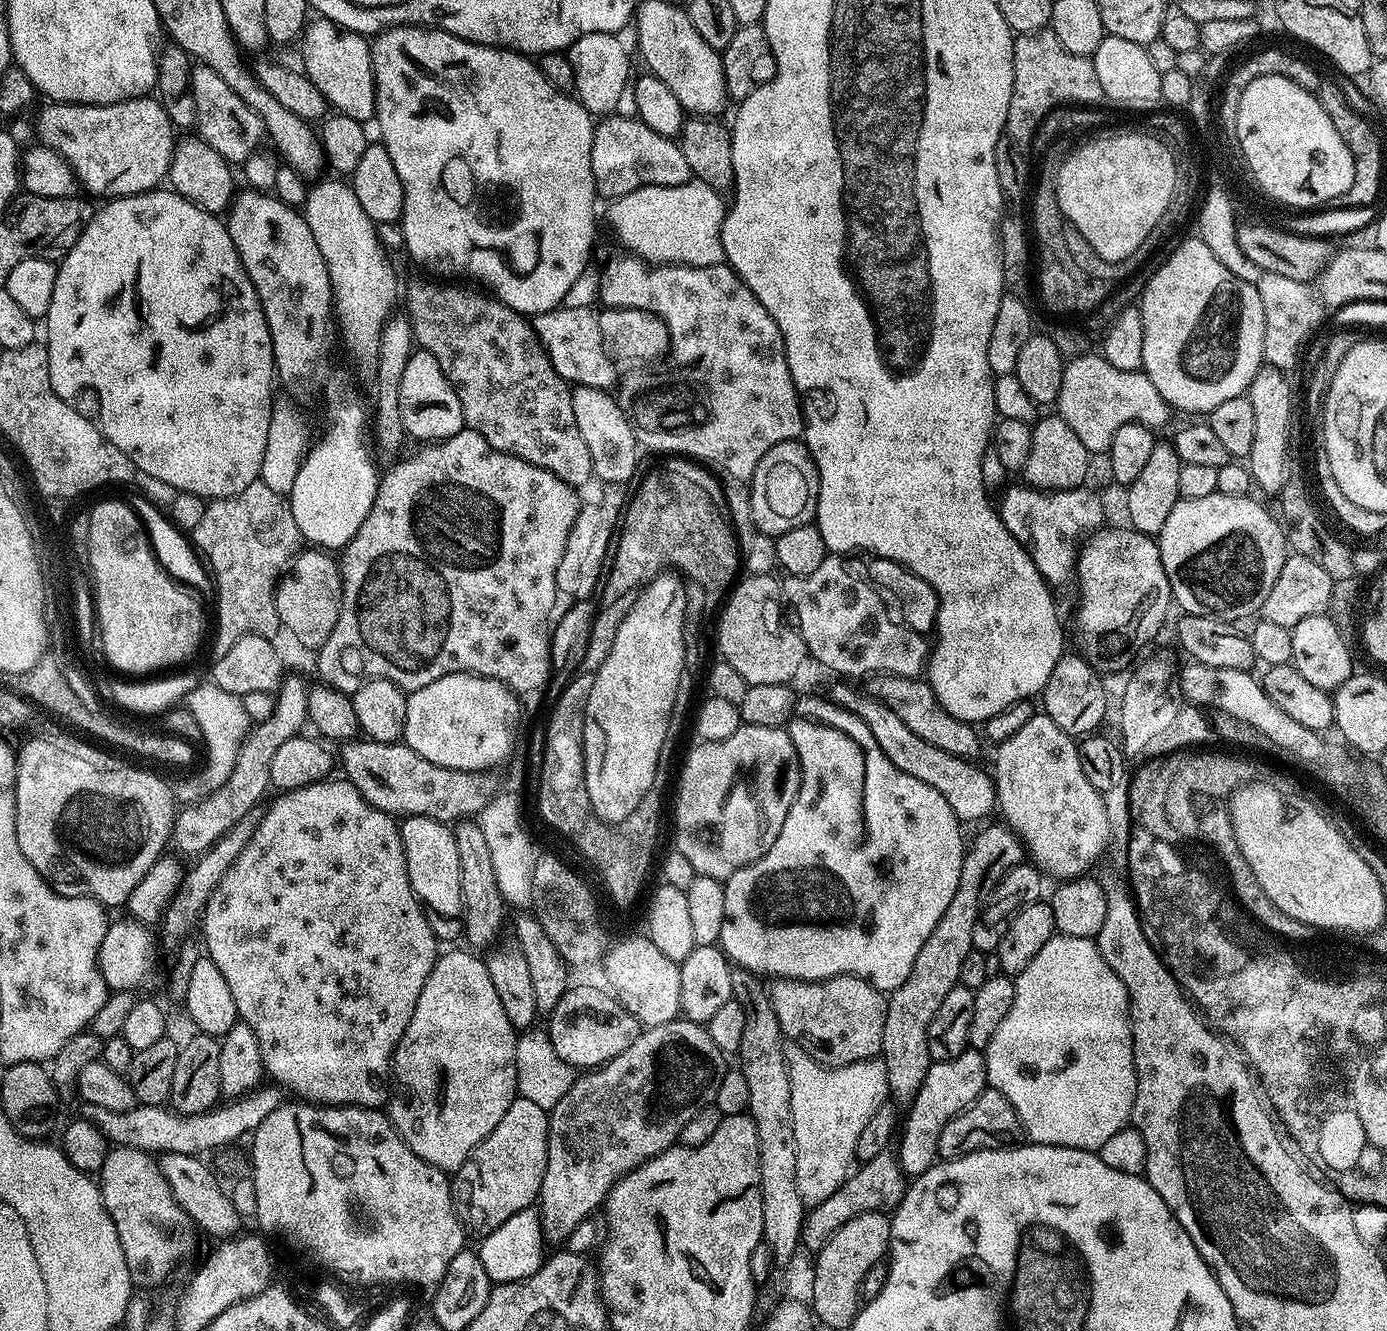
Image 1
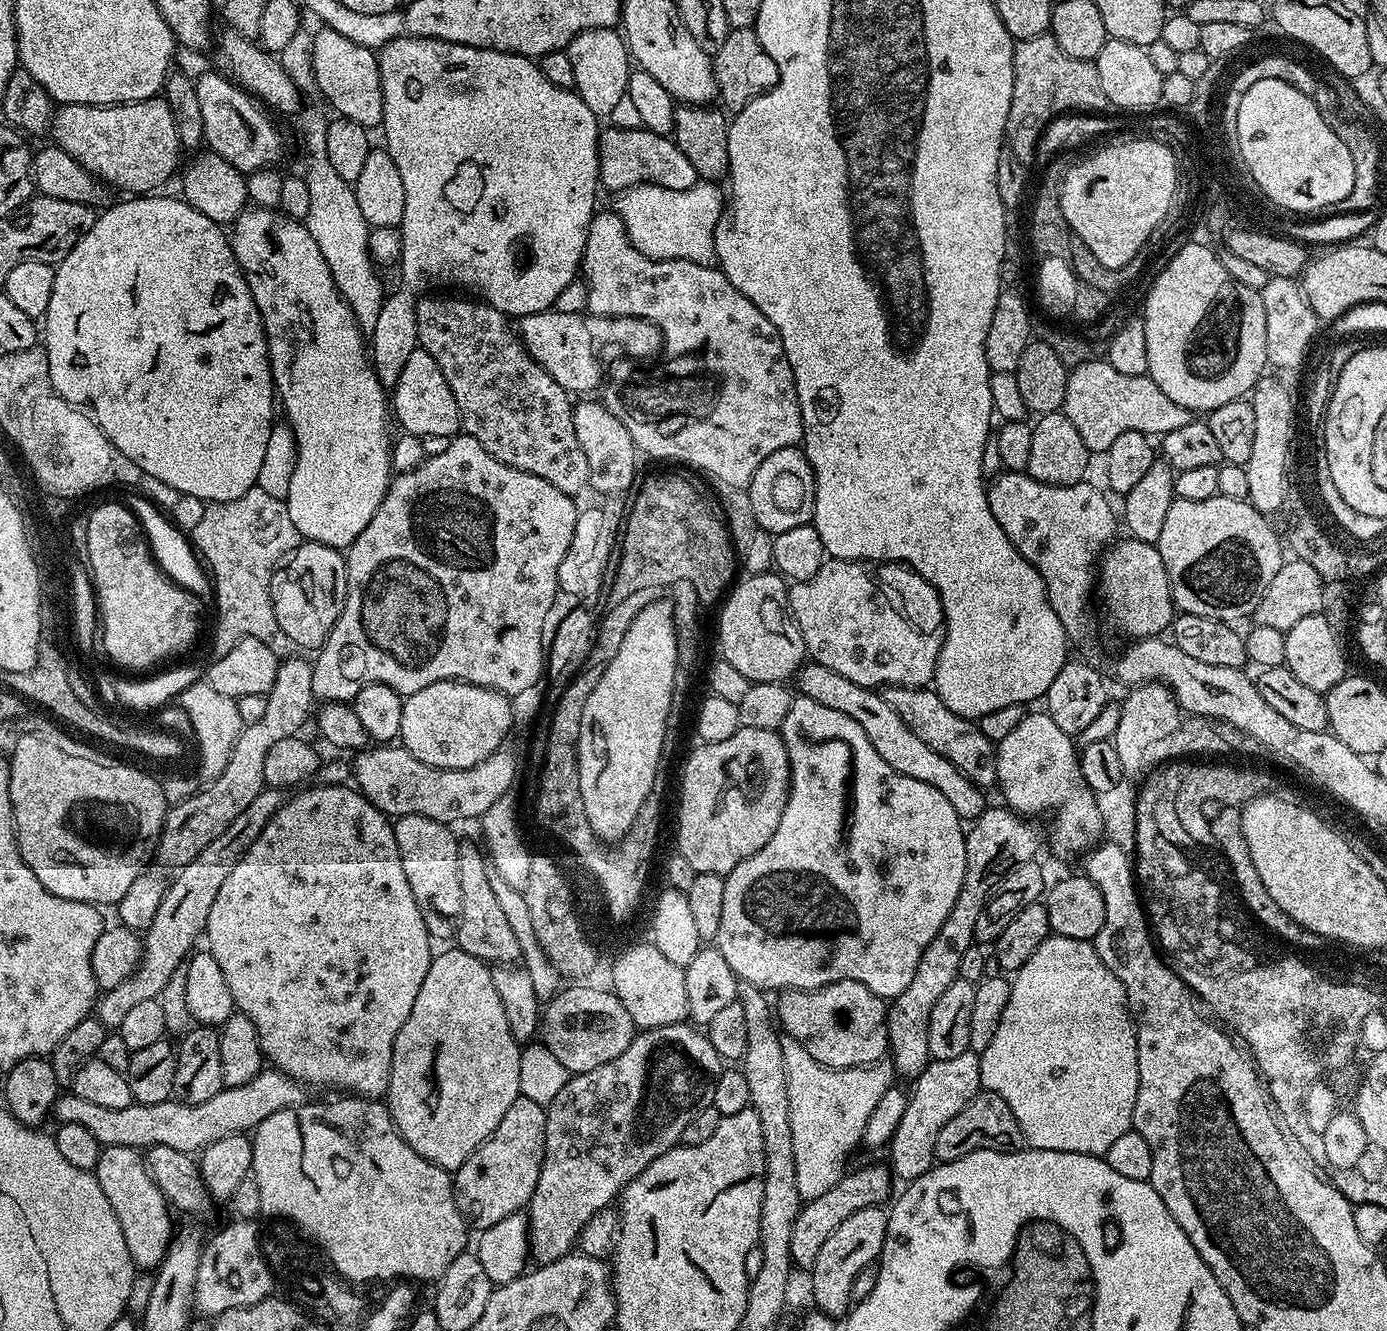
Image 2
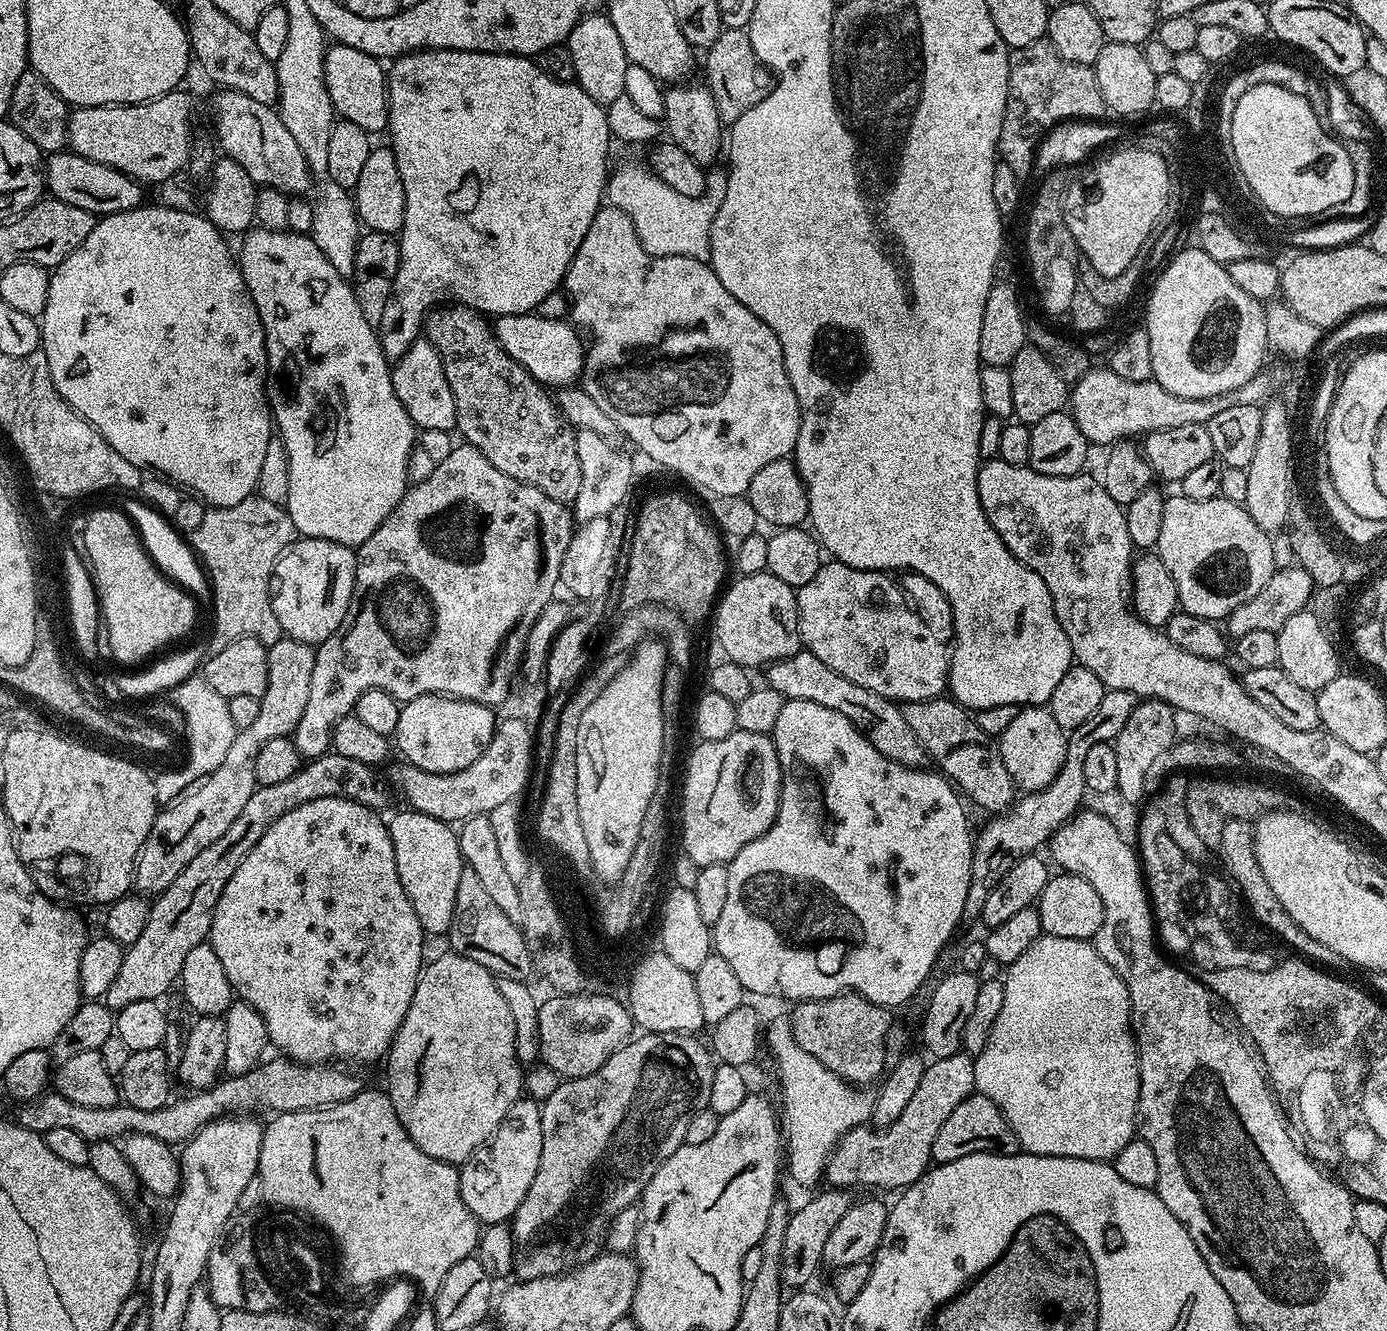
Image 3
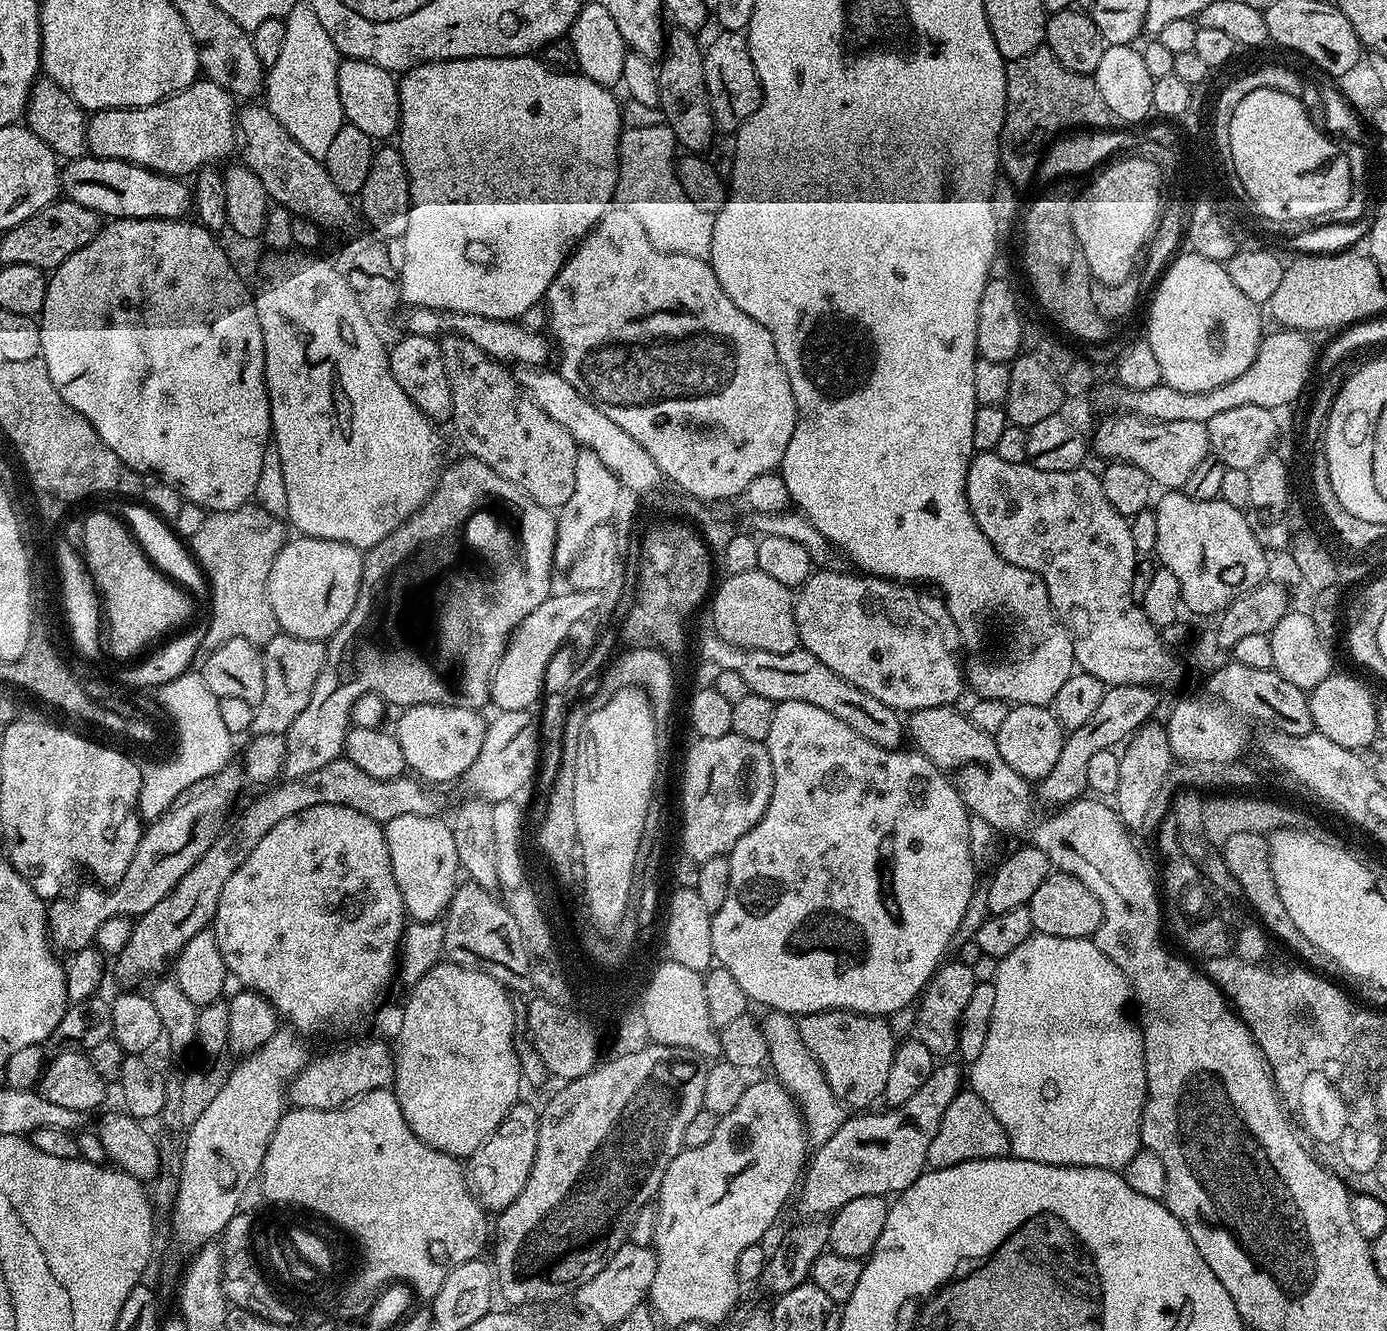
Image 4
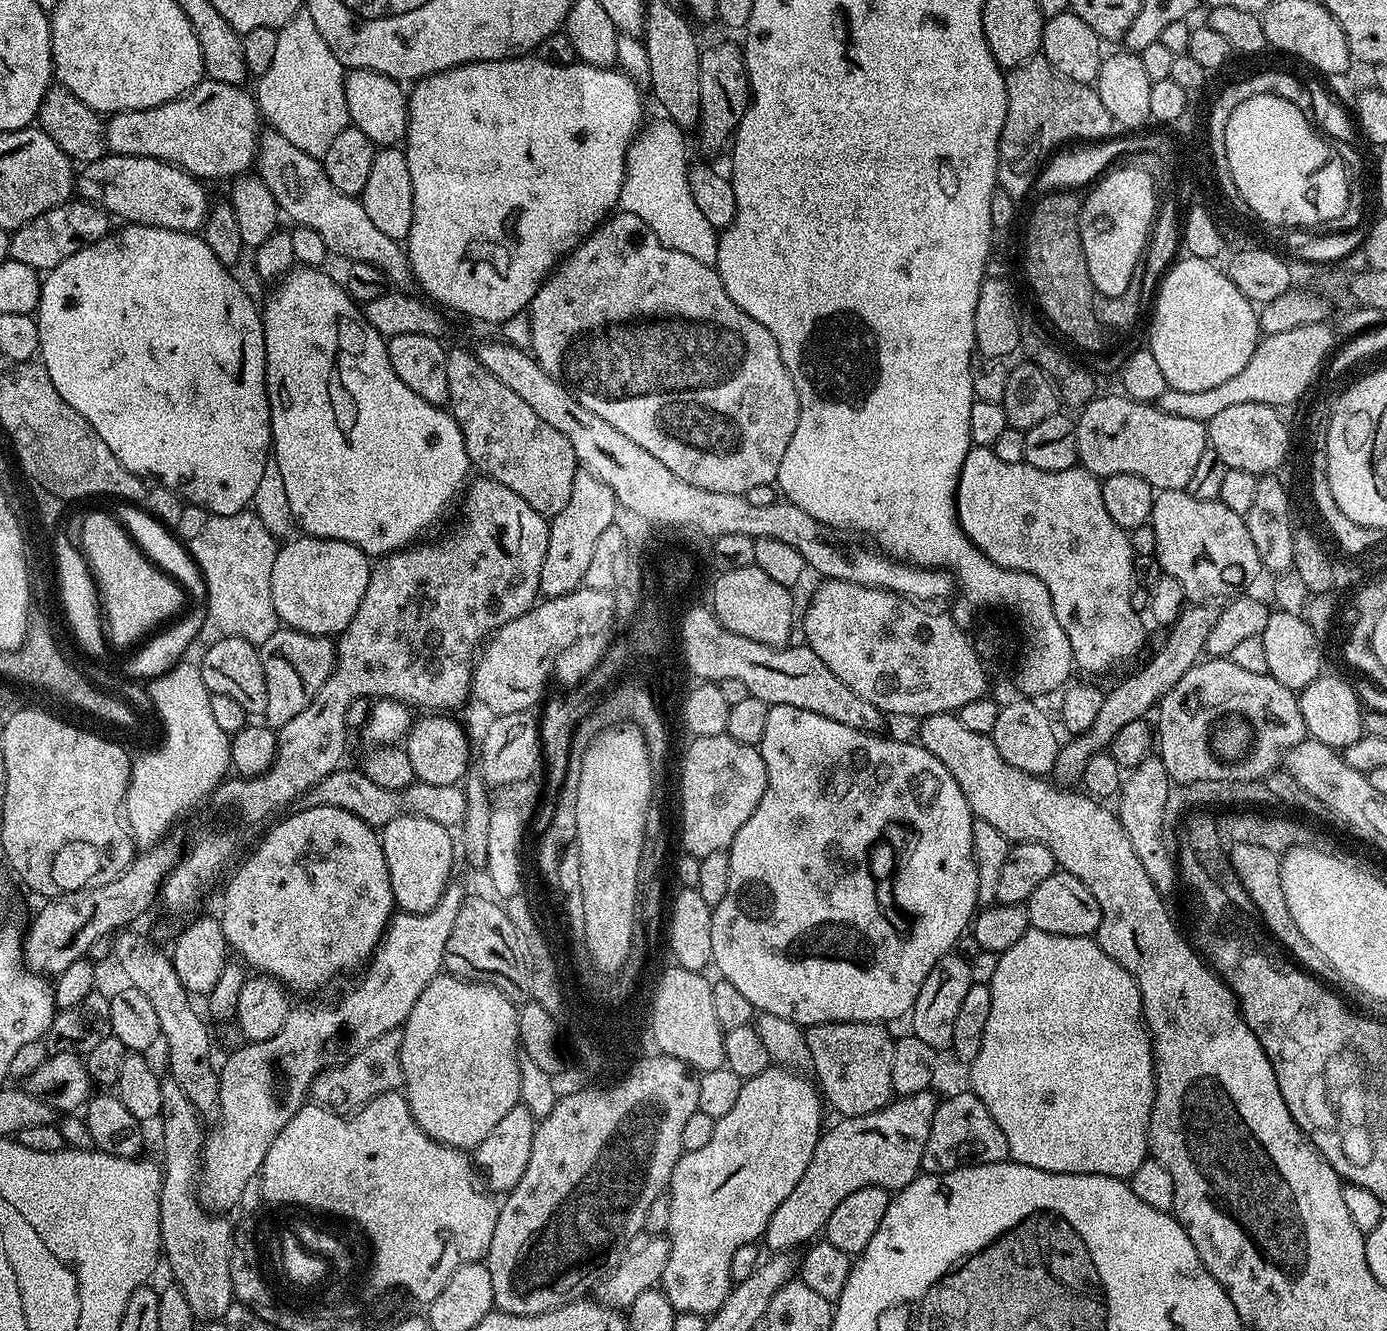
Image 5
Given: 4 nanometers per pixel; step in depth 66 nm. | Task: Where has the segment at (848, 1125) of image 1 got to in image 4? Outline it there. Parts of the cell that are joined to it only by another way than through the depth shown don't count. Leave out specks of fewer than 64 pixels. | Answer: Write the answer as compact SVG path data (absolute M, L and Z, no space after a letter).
M769 1011L767 1015L768 1017L763 1017L760 1029L766 1038L767 1063L770 1068L772 1064L771 1075L780 1081L782 1087L800 1105L800 1115L804 1118L804 1130L808 1134L809 1141L816 1146L825 1144L834 1134L834 1130L842 1126L846 1118L845 1105L840 1103L834 1090L828 1085L822 1074L822 1066L818 1066L814 1054L806 1050L806 1042L802 1042L797 1017L788 1012Z

